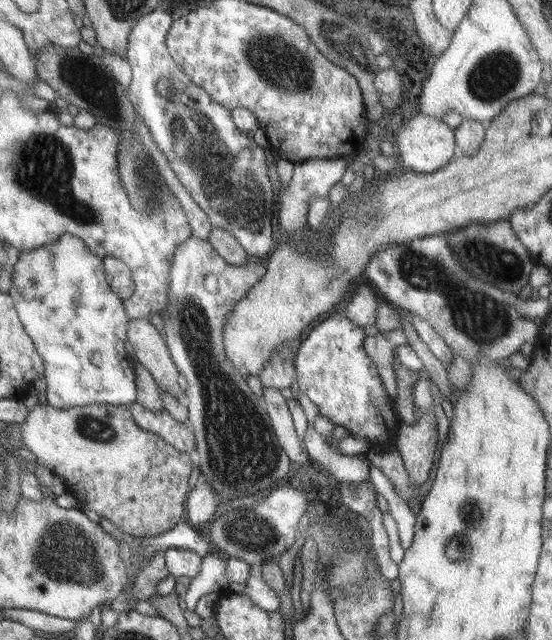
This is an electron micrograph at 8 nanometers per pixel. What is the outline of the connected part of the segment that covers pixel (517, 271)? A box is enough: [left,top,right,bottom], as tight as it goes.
[444,220,535,294]

